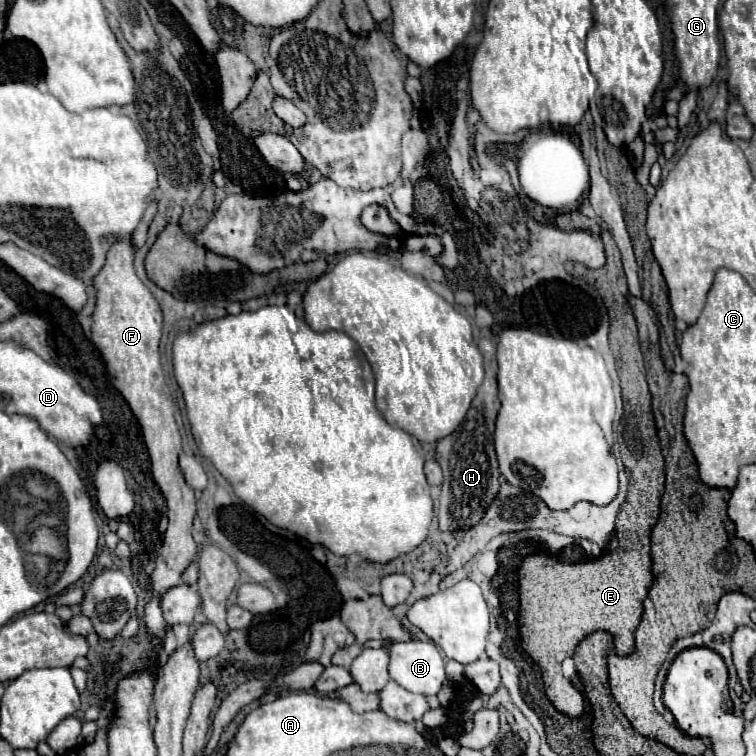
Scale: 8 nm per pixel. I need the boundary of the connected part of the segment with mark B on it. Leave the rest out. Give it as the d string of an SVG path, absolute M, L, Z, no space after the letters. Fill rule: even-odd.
M395 642L389 654L389 676L405 690L431 696L445 684L445 662L433 642Z

